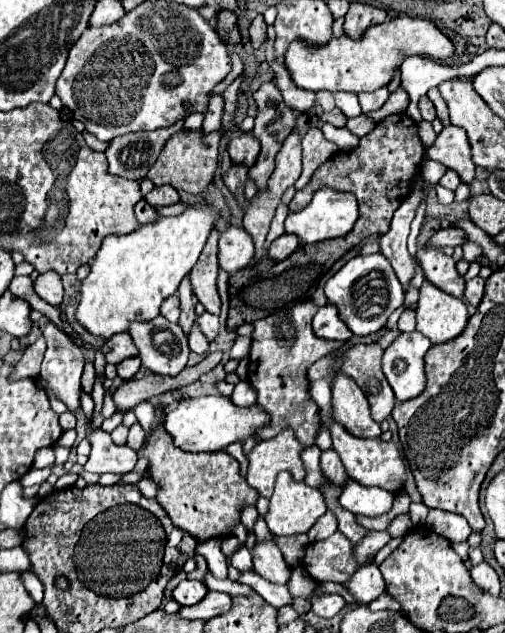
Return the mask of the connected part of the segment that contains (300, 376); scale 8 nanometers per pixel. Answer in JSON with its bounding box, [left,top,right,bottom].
[248,301,344,447]

